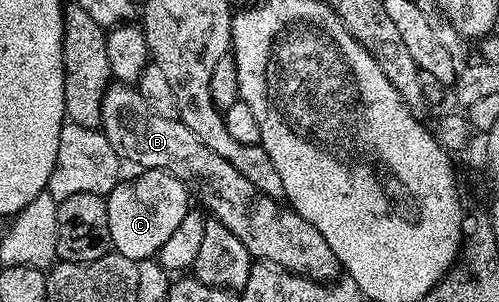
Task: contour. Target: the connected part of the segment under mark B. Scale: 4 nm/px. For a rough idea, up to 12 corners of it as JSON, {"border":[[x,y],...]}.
{"border":[[109,84],[100,129],[163,169],[254,259],[321,283],[339,259],[310,222],[139,88]]}

